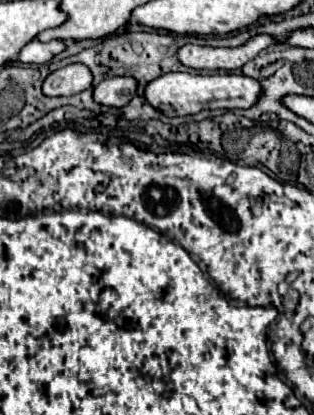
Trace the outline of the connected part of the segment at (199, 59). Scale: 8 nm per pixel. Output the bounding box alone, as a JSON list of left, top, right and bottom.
[177,34,273,70]

